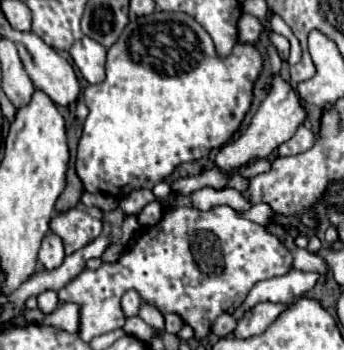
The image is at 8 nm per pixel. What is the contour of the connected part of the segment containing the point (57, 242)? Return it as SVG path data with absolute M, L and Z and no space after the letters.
M47 233L43 243L41 243L41 251L39 251L39 263L51 271L51 269L57 269L61 263L63 263L63 243L57 235L53 233Z

